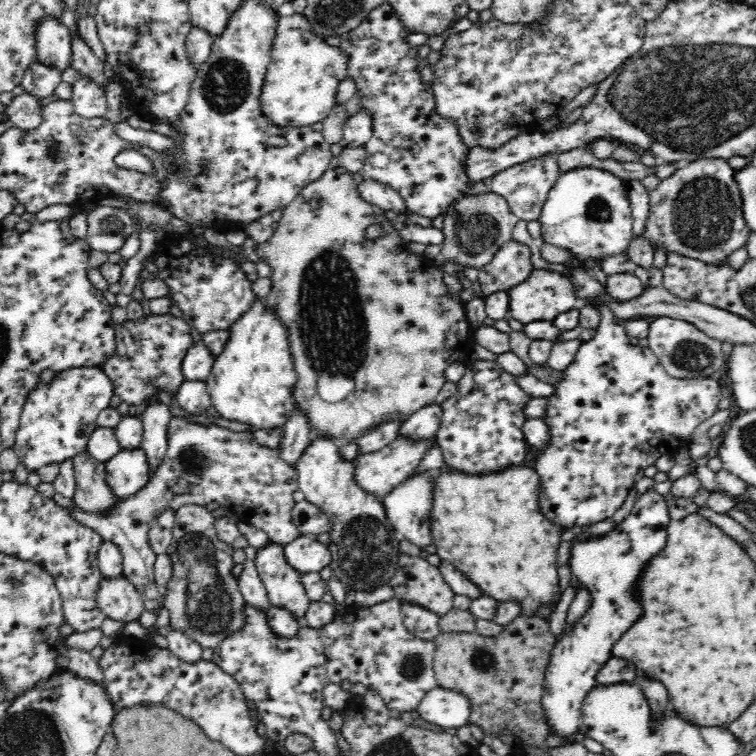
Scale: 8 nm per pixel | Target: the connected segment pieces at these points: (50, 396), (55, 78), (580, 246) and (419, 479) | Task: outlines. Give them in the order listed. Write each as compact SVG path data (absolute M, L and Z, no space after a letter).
M97 367L62 370L47 383L39 380L25 398L12 446L20 462L33 471L85 452L88 439L96 429L96 419L110 406L112 395L110 379Z
M34 62L24 72L21 86L28 95L44 104L54 99L56 88L61 81L61 74L62 72L55 68Z
M576 168L562 173L551 187L545 200L540 219L543 242L569 252L570 263L600 265L604 258L627 254L632 239L632 209L626 195L626 180L608 170L598 168Z
M432 472L410 476L402 484L396 486L390 494L380 499L393 534L397 538L409 540L421 550L433 544L429 517L433 504L431 476Z

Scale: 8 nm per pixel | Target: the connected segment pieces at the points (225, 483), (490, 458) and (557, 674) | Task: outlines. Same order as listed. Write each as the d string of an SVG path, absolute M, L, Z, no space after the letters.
M172 416L167 428L166 454L156 474L142 490L139 490L132 498L118 499L110 514L88 514L76 506L76 510L70 511L70 515L80 523L94 529L103 540L116 543L123 558L123 577L134 585L136 591L140 592L146 611L158 617L163 609L164 591L158 587L154 579L156 556L150 548L147 532L150 528L149 522L160 509L170 507L176 510L190 504L205 506L208 502L216 500L227 510L242 512L243 522L264 530L272 542L285 545L301 536L294 526L291 513L296 504L292 499L292 493L298 489L297 470L280 460L277 449L260 447L252 432L235 432L216 425L192 423L182 416Z
M495 359L467 362L466 373L457 382L456 393L438 404L442 411L441 424L434 440L442 449L443 462L446 465L468 474L490 473L503 469L506 465L529 465L533 449L525 439L521 428L526 420L522 406L531 397L516 385L515 378L516 376L504 372Z
M648 489L635 501L630 514L612 530L590 539L571 540L566 568L590 595L590 607L555 640L543 688L543 708L552 734L576 732L581 725L582 706L588 692L597 685L596 674L612 658L612 648L644 614L639 589L648 562L664 550L668 540L668 503L664 495Z

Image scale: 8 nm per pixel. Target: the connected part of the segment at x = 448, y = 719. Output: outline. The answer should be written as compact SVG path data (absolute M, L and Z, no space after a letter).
M436 687L423 696L414 712L428 724L441 729L468 725L470 703L464 694Z

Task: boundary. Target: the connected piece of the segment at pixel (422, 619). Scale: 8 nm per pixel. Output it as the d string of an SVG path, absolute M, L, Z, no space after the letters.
M405 600L400 601L400 611L405 628L417 638L429 640L440 634L438 629L440 615Z

